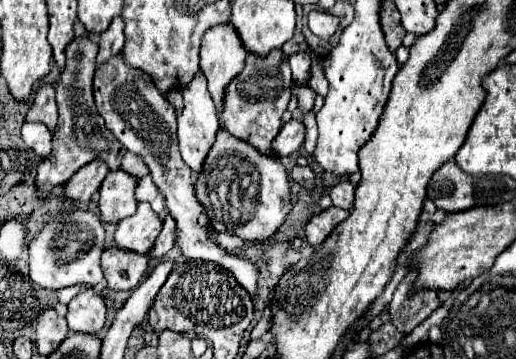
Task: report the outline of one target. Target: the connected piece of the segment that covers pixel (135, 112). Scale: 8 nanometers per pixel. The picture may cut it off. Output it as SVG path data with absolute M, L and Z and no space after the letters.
M123 52L111 56L105 64L101 64L95 72L95 102L99 114L105 118L107 128L115 134L115 138L131 152L139 154L145 164L151 170L155 186L165 194L167 198L167 210L173 214L177 222L177 246L181 252L193 260L205 260L215 262L223 268L227 268L239 284L253 294L257 284L257 266L245 258L237 258L223 248L219 248L209 236L207 236L207 224L209 218L205 216L203 208L199 208L199 202L193 194L195 174L193 170L183 162L177 146L177 124L175 124L175 108L169 104L169 100L155 88L155 82L151 76L147 76L143 70L131 68Z

